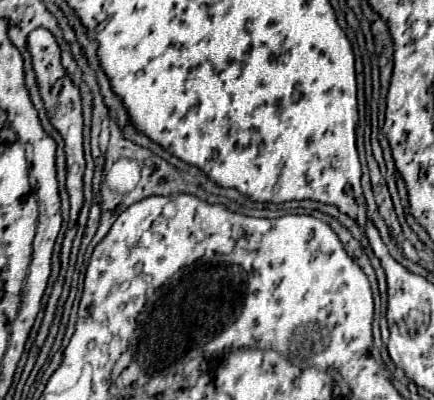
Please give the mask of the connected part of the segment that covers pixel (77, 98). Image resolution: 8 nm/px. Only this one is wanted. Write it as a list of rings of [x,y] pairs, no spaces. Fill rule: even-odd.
[[[37,28],[29,34],[27,38],[29,42],[29,52],[33,56],[33,70],[37,74],[37,82],[39,82],[39,90],[41,96],[45,100],[45,108],[47,108],[47,116],[51,120],[51,124],[61,132],[61,136],[65,138],[65,154],[67,154],[67,192],[69,192],[69,200],[71,200],[71,218],[69,218],[69,226],[65,232],[65,240],[63,240],[63,250],[61,250],[61,274],[57,282],[63,282],[65,272],[67,272],[67,264],[69,264],[69,252],[71,252],[71,244],[73,238],[77,234],[77,216],[79,210],[83,206],[83,172],[85,172],[85,158],[83,158],[83,114],[81,114],[81,94],[79,88],[73,84],[73,80],[69,78],[67,70],[61,64],[61,48],[55,40],[55,36],[51,36],[51,32],[47,32],[47,28]]]

